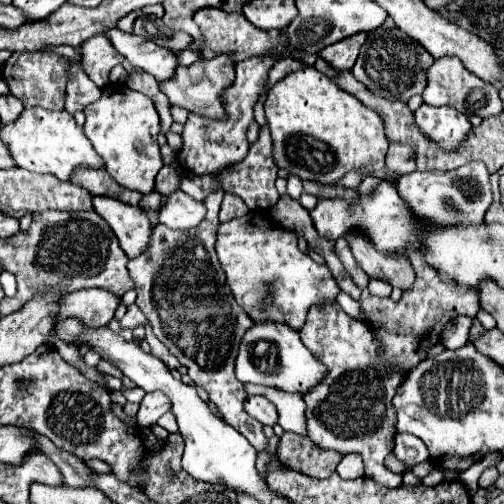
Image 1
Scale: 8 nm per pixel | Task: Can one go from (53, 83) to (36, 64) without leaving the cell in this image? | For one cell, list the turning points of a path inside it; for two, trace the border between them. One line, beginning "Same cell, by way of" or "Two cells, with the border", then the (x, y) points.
Same cell, by way of (51, 85)

